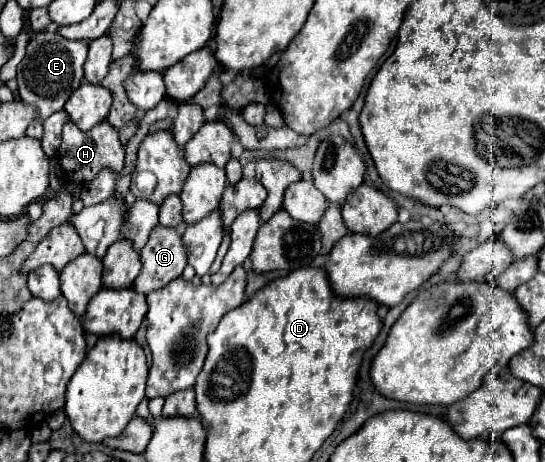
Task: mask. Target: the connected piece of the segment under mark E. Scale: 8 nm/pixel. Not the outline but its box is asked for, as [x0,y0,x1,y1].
[17,33,89,139]

